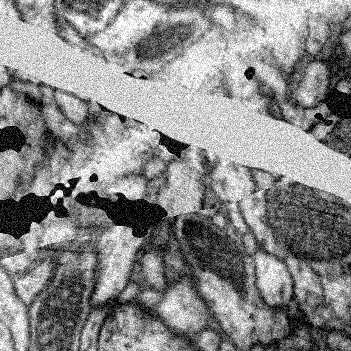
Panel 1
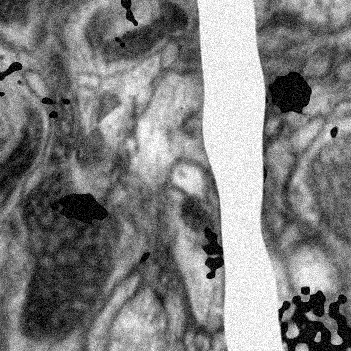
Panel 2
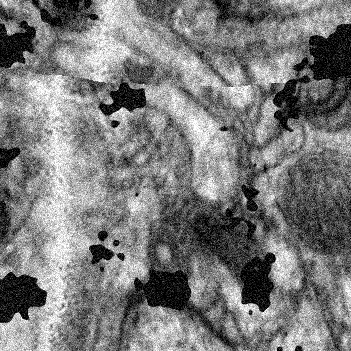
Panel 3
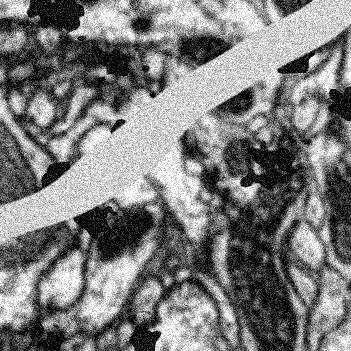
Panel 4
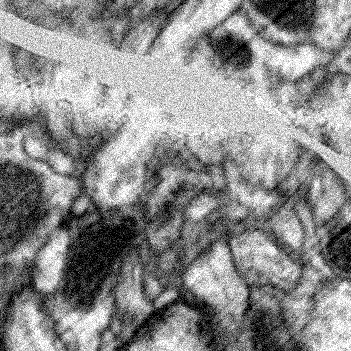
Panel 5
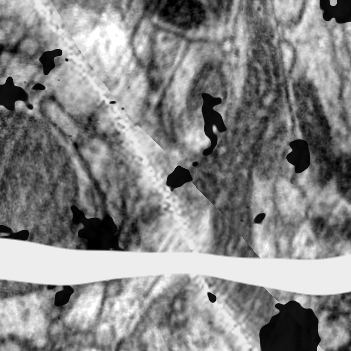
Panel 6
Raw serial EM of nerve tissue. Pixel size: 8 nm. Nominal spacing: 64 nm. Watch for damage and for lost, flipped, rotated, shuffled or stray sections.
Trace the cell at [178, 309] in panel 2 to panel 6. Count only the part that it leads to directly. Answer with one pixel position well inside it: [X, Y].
[155, 347]

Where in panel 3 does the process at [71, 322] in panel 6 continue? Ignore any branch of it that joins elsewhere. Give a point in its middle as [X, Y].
[284, 267]

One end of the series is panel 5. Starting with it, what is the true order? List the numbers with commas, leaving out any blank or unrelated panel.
5, 3, 1, 4, 2, 6

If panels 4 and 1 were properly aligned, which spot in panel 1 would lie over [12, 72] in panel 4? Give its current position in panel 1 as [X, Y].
[345, 65]

